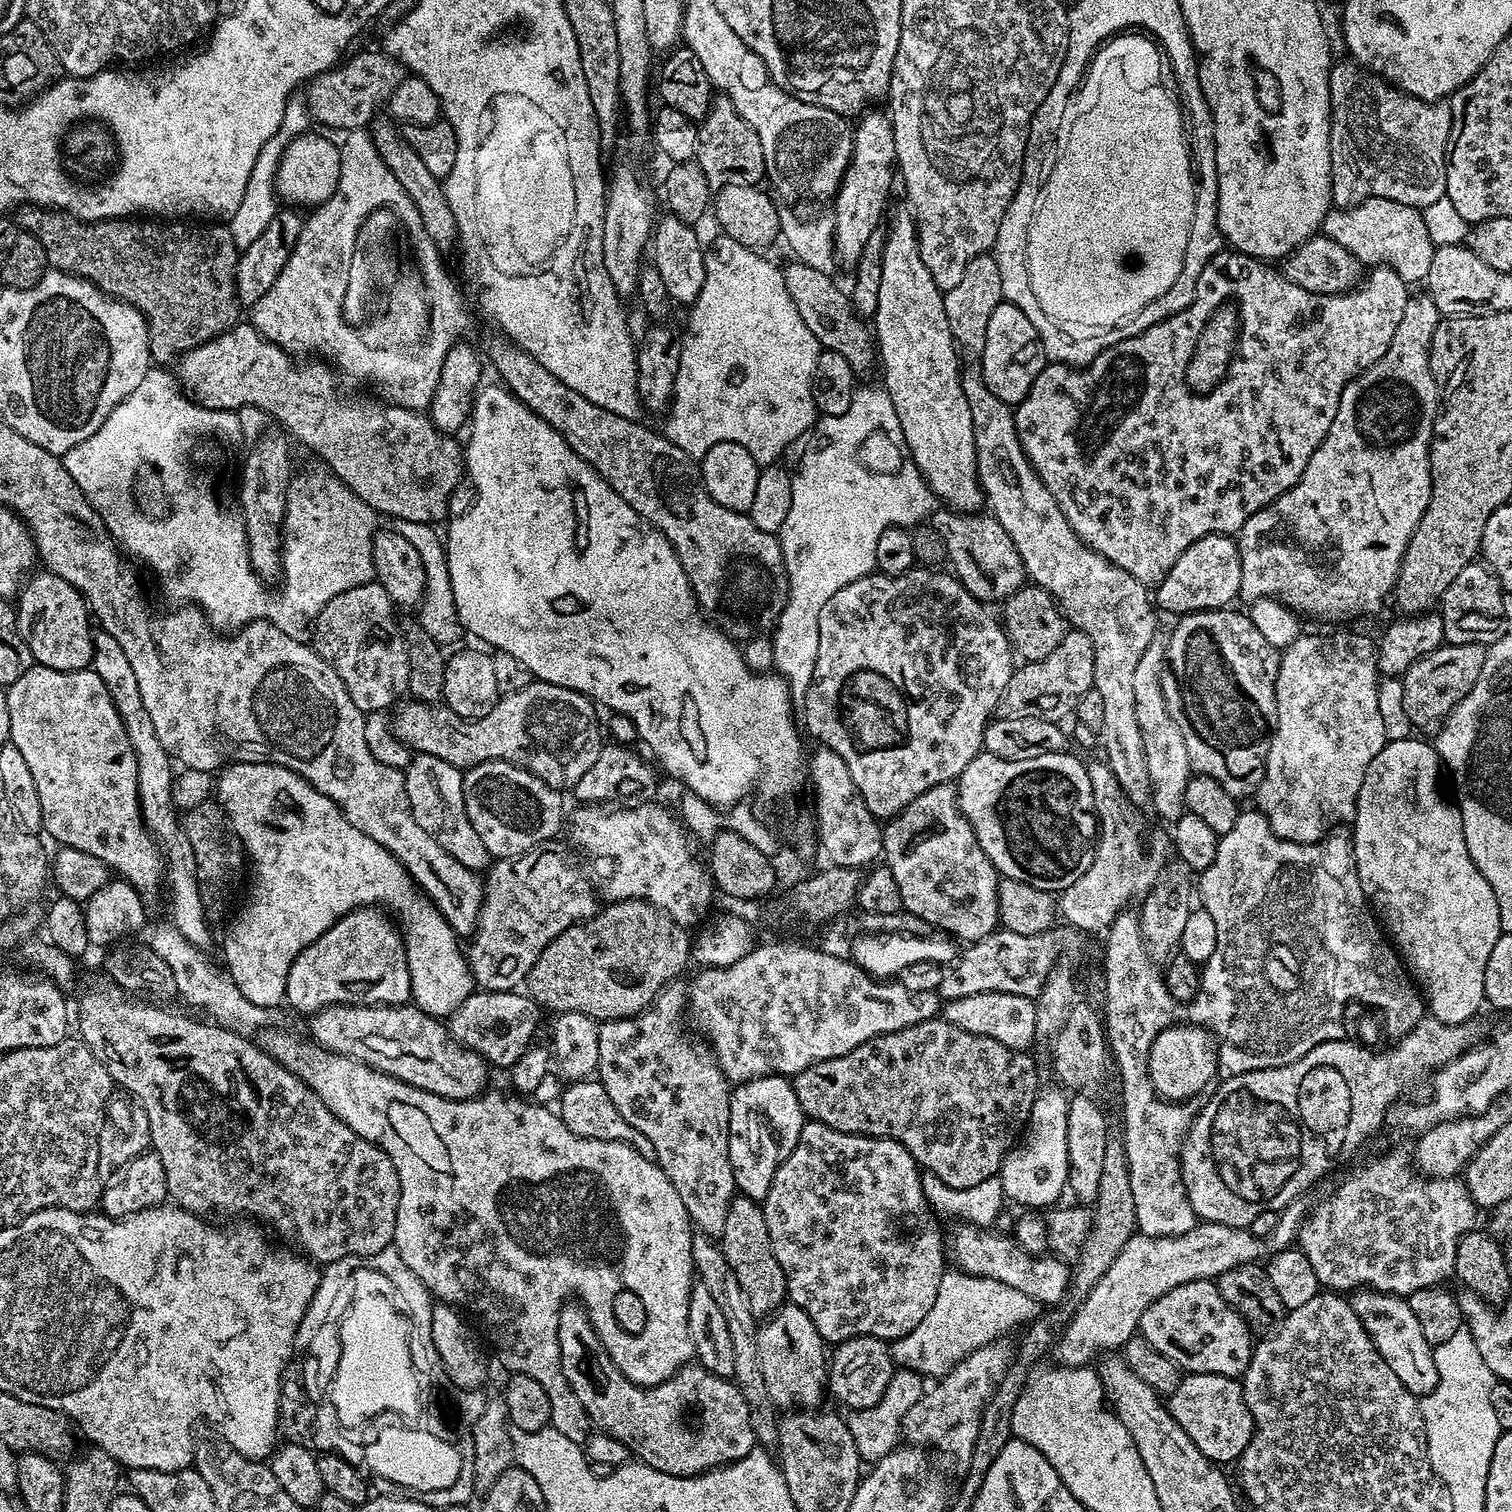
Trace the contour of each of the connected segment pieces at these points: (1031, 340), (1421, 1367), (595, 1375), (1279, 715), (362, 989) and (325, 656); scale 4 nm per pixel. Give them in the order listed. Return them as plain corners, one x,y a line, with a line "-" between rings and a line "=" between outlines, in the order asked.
1002,302
994,306
994,314
990,314
990,323
986,326
986,346
978,357
980,373
984,375
990,391
998,394
998,398
1009,406
1020,404
1022,398
1030,394
1034,378
1038,378
1045,363
1044,347
1030,318
1026,318
1026,314
1022,314
1022,310
1013,304
=
1356,1290
1351,1293
1350,1303
1354,1314
1358,1314
1362,1326
1370,1334
1378,1354
1382,1354
1386,1366
1390,1366
1402,1386
1406,1386
1406,1390
1410,1390
1418,1398
1431,1394
1440,1381
1432,1357
1434,1348
1422,1335
1422,1326
1418,1326
1418,1318
1414,1318
1414,1310
1410,1310
1407,1299
1403,1296
1392,1296
1388,1292
=
566,1302
558,1314
558,1350
560,1351
562,1374
566,1378
570,1390
578,1398
578,1402
582,1402
582,1410
586,1410
589,1420
592,1421
599,1431
605,1432
607,1436
618,1438
618,1442
622,1442
639,1463
650,1466
662,1474
670,1474
671,1476
703,1476
704,1473
711,1472
714,1468
723,1468
726,1464
733,1464
736,1460
746,1458
746,1454
750,1454
753,1448
757,1447
754,1426
750,1424
750,1410
746,1406
746,1398
742,1398
736,1383
726,1378
718,1378
718,1374
710,1374
710,1370
706,1370
695,1362
685,1364
669,1380
661,1384
655,1384
653,1388
644,1388
640,1384
630,1382
630,1378
626,1378
626,1374
622,1374
622,1370
618,1370
618,1366
614,1366
610,1354
602,1346
594,1326
588,1318
588,1311
579,1302
=
1336,632
1333,636
1307,636
1301,634
1293,644
1283,649
1276,679
1276,726
1272,730
1272,741
1266,754
1264,777
1254,797
1258,802
1258,811
1270,822
1270,830
1278,838
1298,842
1299,844
1317,844
1325,836
1335,833
1339,824
1351,825
1356,818
1358,794
1362,790
1362,778
1366,778
1366,770
1370,762
1384,748
1390,739
1388,728
1384,725
1384,712
1380,709
1381,677
1376,671
1376,644
1368,636
1359,636
1356,632
=
379,907
347,912
290,966
284,1000
296,1012
315,1014
335,1004
406,1004
412,999
403,935
=
369,582
356,585
330,599
314,621
316,653
338,674
338,678
346,686
346,694
354,698
354,706
358,706
358,710
365,714
384,712
388,707
391,709
401,699
399,696
408,692
407,642
404,641
397,617
392,617
392,612
394,613
392,599
383,586

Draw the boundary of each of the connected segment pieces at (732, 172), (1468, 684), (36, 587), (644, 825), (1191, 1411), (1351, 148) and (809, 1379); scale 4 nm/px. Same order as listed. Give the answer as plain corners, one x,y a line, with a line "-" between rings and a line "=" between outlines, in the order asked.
717,95
704,119
699,121
695,163
702,166
702,174
706,174
706,182
714,190
726,186
757,186
765,179
762,142
758,142
754,126
738,114
730,97
=
1449,644
1440,645
1430,654
1418,658
1402,678
1400,704
1404,707
1404,716
1416,728
1439,729
1449,714
1470,694
1478,682
1482,662
1486,662
1487,647
1482,644
=
38,572
25,579
14,604
16,625
26,646
30,646
33,661
59,672
76,672
79,668
89,667
94,624
82,594
54,573
=
653,802
637,808
580,806
573,816
571,813
566,832
586,855
612,860
612,877
605,882
604,892
602,888
605,901
644,900
670,914
683,928
691,929
709,915
714,885
705,865
696,861
688,845
690,836
684,824
658,805
=
1187,1373
1166,1400
1170,1414
1198,1446
1204,1457
1215,1464
1237,1461
1255,1432
1253,1415
1245,1402
1243,1383
1235,1377
=
1333,63
1330,74
1333,205
1337,209
1352,209
1373,196
1423,210
1446,194
1446,157
1452,135
1451,107
1444,102
1429,102
1408,96
1379,75
1369,74
1355,63
1347,63
=
785,1302
759,1325
756,1337
758,1338
758,1362
762,1366
762,1378
766,1378
766,1390
770,1390
770,1398
777,1409
819,1409
823,1405
820,1403
823,1402
824,1396
826,1397
830,1356
826,1351
826,1341
820,1337
818,1330
814,1330
814,1322
810,1322
808,1315
798,1305

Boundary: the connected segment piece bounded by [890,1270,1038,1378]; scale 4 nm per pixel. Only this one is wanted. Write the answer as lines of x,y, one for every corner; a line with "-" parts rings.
959,1270
945,1271
942,1282
938,1282
938,1298
934,1298
934,1306
930,1306
926,1318
910,1334
891,1341
893,1361
900,1368
910,1368
925,1378
944,1377
953,1368
954,1350
964,1344
964,1316
996,1316
996,1328
1007,1333
1011,1324
1019,1320
1036,1320
1038,1305
1034,1298
1022,1294
1022,1290
1014,1290
1014,1286
1006,1286
1001,1280
971,1276

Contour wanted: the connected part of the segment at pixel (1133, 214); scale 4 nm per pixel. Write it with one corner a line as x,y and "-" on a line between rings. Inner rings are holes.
1116,34
1111,37
1093,55
1077,89
1073,92
1066,106
1066,114
1062,114
1062,122
1066,126
1060,142
1060,153
1054,162
1054,170
1050,178
1042,186
1038,194
1038,202
1034,206
1034,218
1030,222
1028,277
1034,290
1034,298
1038,298
1038,306
1042,306
1042,314
1056,321
1061,326
1077,324
1080,330
1112,330
1131,321
1142,309
1151,306
1170,286
1174,286
1174,278
1182,270
1182,262
1186,254
1186,238
1190,238
1190,218
1194,218
1194,198
1196,182
1194,175
1194,157
1186,135
1186,113
1182,103
1180,87
1173,79
1172,68
1159,43
1144,34

